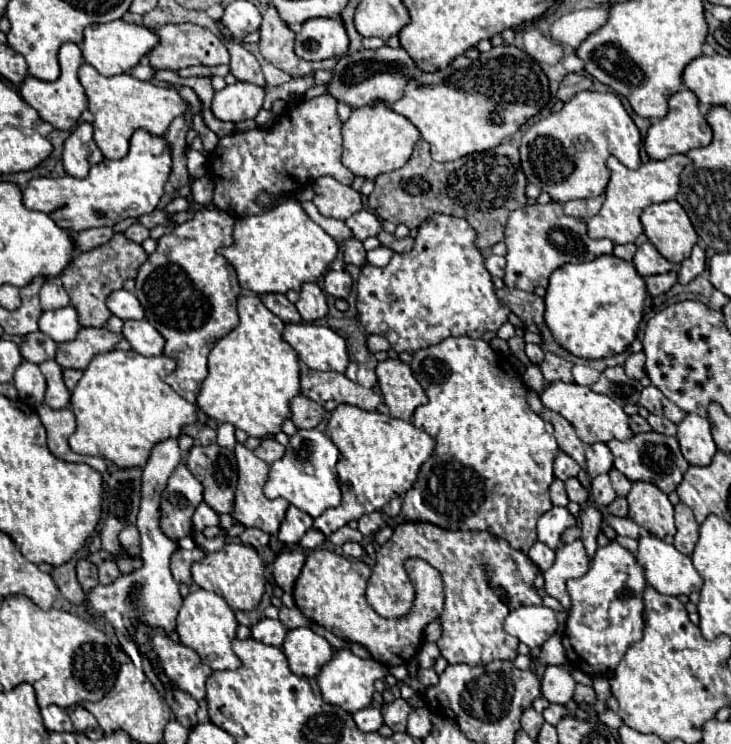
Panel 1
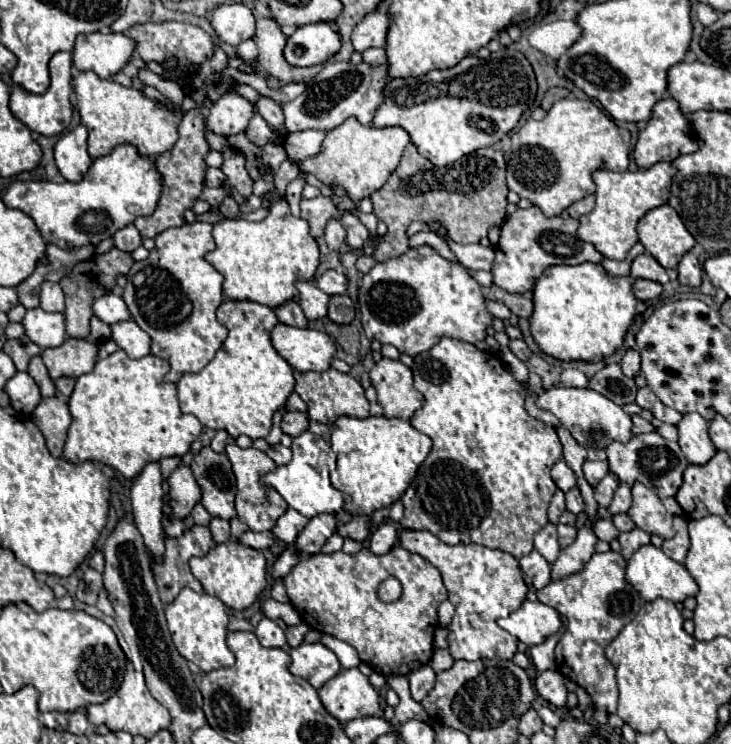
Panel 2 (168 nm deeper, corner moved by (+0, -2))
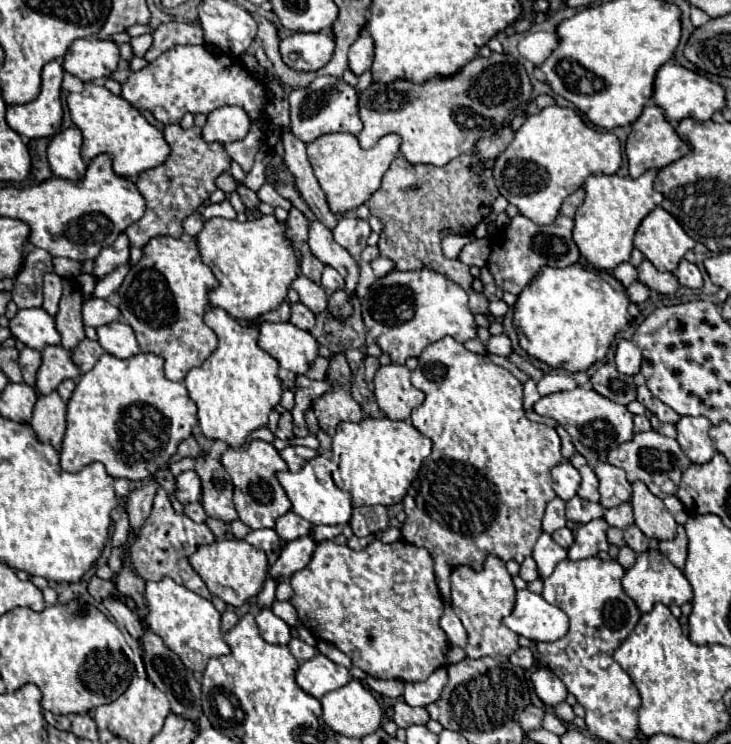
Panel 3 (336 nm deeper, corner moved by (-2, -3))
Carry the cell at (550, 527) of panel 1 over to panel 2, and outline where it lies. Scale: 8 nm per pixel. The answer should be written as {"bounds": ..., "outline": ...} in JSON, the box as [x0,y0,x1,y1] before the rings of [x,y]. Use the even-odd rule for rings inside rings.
{"bounds":[535,524,559,564],"outline":[[[547,524],[545,528],[541,528],[535,534],[535,550],[549,562],[553,564],[559,556],[559,542],[557,542],[557,526],[555,524]]]}

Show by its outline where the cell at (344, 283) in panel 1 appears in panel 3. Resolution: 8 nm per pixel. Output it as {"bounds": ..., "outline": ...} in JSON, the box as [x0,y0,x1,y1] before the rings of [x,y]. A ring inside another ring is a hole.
{"bounds":[321,267,345,293],"outline":[[[325,267],[323,277],[321,277],[321,287],[323,287],[325,291],[335,293],[335,291],[339,291],[339,289],[345,289],[345,281],[343,281],[343,277],[341,277],[333,267]]]}

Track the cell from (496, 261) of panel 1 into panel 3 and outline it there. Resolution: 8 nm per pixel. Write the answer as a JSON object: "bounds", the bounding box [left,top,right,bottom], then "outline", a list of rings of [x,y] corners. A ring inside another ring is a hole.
{"bounds":[459,239,491,269],"outline":[[[475,239],[471,243],[467,243],[463,249],[461,249],[461,255],[459,255],[459,261],[465,263],[467,267],[479,267],[483,269],[487,265],[487,259],[491,255],[491,245],[487,239]]]}

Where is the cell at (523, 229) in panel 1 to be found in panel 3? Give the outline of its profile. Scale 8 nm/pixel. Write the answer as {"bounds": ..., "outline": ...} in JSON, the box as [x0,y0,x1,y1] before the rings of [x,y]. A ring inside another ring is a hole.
{"bounds":[487,215,581,295],"outline":[[[525,215],[511,219],[509,227],[501,229],[491,239],[491,257],[487,269],[491,271],[495,283],[509,293],[519,295],[529,281],[539,273],[541,267],[569,267],[581,259],[581,253],[573,241],[573,219],[559,215],[551,225],[537,225]]]}

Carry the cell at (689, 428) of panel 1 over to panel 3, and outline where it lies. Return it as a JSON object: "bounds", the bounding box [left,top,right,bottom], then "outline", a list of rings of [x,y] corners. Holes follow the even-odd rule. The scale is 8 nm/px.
{"bounds":[677,417,715,463],"outline":[[[681,417],[677,423],[677,441],[691,463],[707,463],[715,455],[709,439],[711,423],[705,417]]]}

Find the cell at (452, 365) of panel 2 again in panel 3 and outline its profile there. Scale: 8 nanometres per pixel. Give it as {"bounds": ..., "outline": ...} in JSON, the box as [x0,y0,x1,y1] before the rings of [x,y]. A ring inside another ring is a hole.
{"bounds":[401,337,563,603],"outline":[[[443,337],[419,355],[419,365],[411,375],[413,387],[425,393],[421,407],[413,409],[413,425],[433,441],[433,451],[423,463],[425,477],[431,485],[433,501],[403,503],[407,519],[401,527],[403,539],[425,547],[435,561],[435,575],[443,601],[451,603],[449,573],[455,565],[479,567],[493,553],[503,561],[523,563],[539,539],[541,519],[547,503],[555,497],[551,469],[563,463],[561,441],[553,427],[529,421],[523,411],[523,385],[507,369],[495,365],[487,355],[467,351],[453,337]]]}

